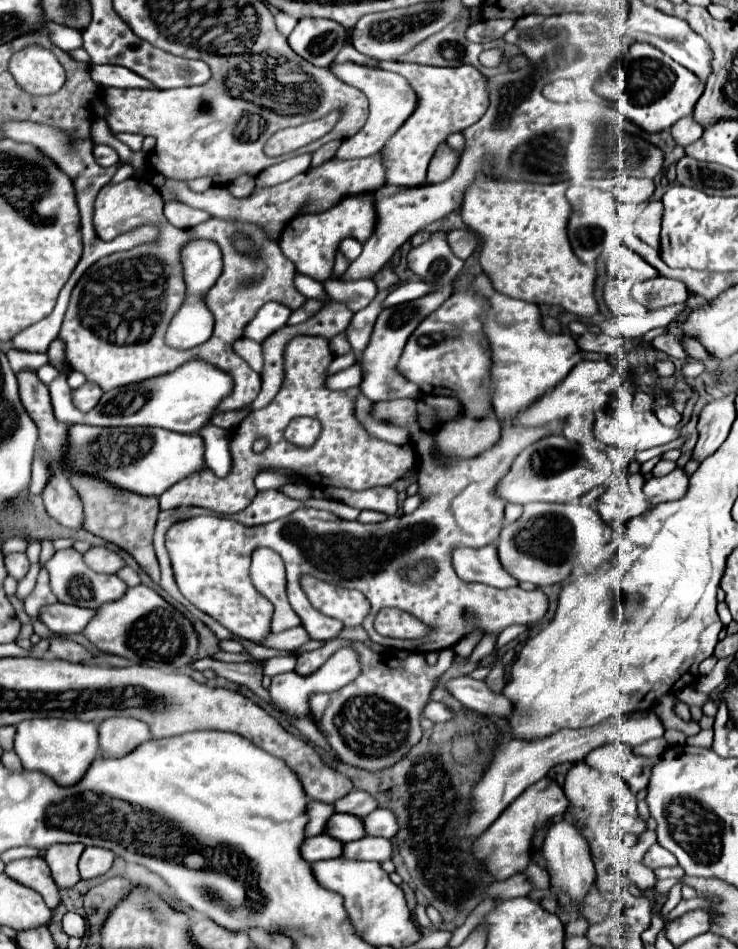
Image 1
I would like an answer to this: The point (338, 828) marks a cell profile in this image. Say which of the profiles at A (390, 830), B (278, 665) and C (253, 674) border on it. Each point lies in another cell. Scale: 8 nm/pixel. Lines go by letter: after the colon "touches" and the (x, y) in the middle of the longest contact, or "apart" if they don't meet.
A: touches (363, 826)
B: apart
C: apart

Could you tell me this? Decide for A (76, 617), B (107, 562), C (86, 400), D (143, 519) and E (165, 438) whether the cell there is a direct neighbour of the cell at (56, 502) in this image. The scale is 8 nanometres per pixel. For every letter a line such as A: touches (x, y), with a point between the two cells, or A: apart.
A: apart
B: apart
C: apart
D: touches (80, 499)
E: touches (59, 469)

